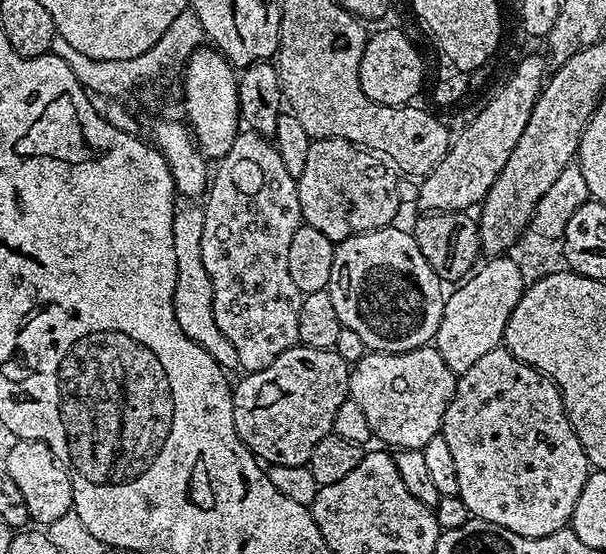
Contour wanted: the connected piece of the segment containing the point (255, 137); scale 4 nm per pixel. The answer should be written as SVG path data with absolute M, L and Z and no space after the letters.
M251 131L240 132L234 139L234 147L219 158L217 165L220 166L217 169L215 166L211 174L202 205L202 263L206 263L206 275L210 275L218 328L230 339L234 351L238 351L240 369L245 374L257 373L270 367L282 351L292 348L300 339L298 311L302 311L304 294L290 279L290 239L294 239L294 231L302 224L297 178L282 167L282 158L271 140Z

